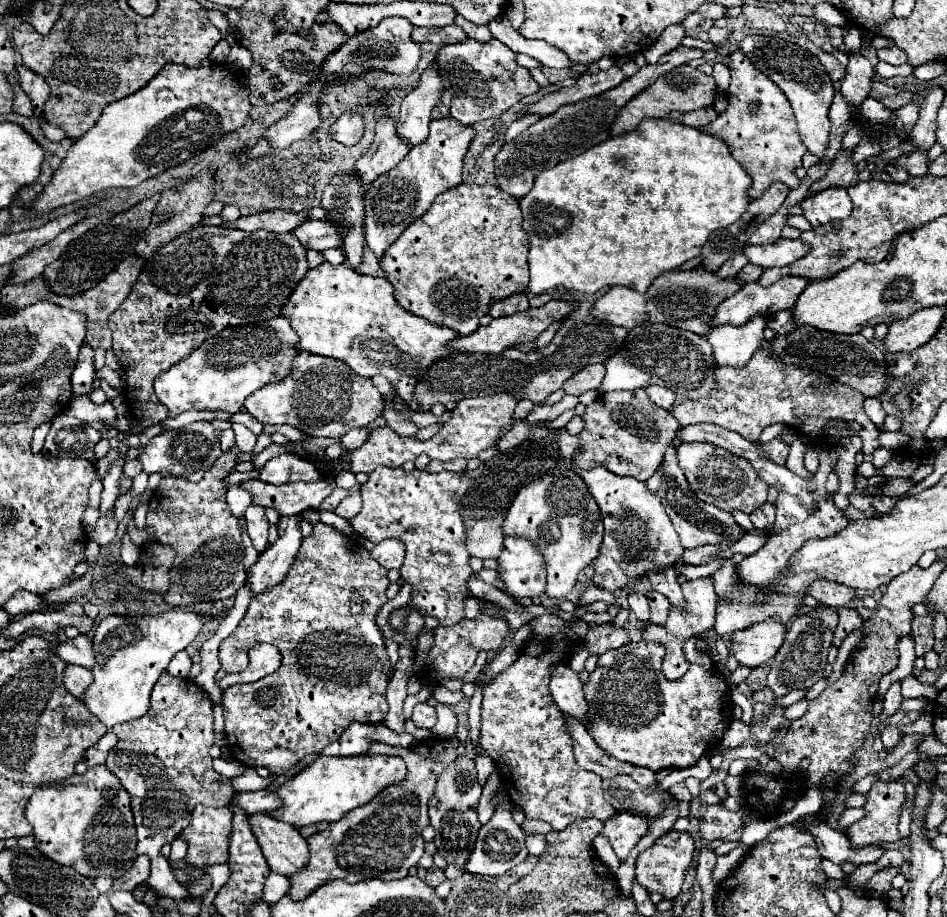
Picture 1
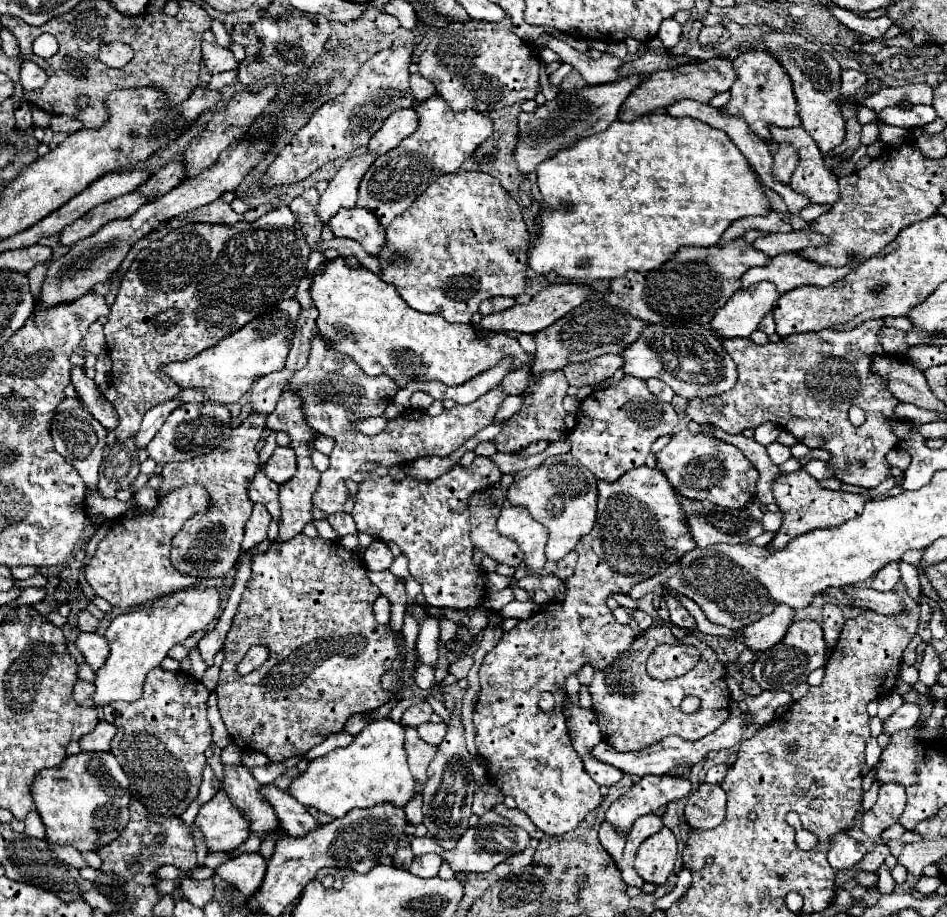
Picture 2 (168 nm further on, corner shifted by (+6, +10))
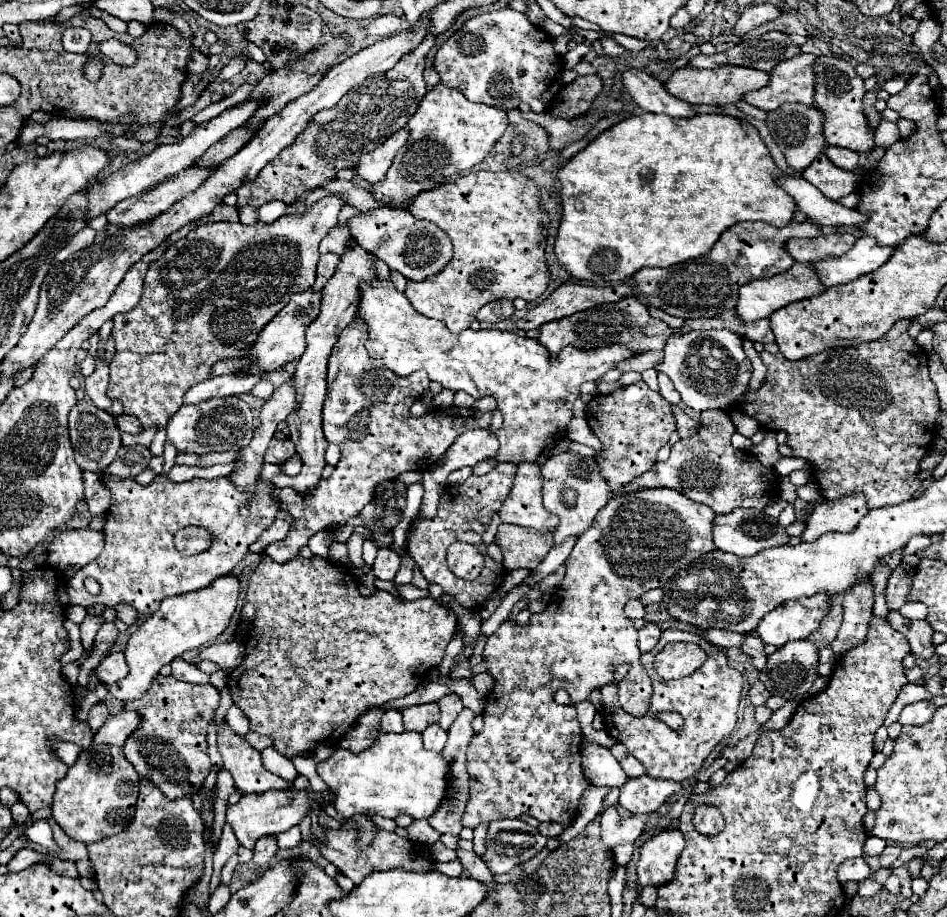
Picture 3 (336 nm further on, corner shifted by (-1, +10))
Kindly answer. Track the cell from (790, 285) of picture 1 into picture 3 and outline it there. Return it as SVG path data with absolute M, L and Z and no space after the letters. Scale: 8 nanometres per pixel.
M862 237L854 243L854 247L846 255L828 257L814 265L820 281L826 287L832 287L876 271L890 259L892 253L894 253L894 247L888 247L888 245L882 247L874 241L874 237Z

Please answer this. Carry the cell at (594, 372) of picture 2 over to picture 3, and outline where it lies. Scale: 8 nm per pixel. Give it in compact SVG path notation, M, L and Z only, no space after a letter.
M646 351L628 361L622 361L618 369L620 371L646 371L646 369L656 369L656 365L660 363L662 363L662 351Z

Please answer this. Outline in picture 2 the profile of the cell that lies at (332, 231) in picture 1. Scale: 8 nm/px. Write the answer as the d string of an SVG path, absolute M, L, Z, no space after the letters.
M339 209L339 213L335 213L335 217L331 217L331 221L325 225L333 231L335 237L355 239L369 255L377 255L385 243L385 229L369 209Z

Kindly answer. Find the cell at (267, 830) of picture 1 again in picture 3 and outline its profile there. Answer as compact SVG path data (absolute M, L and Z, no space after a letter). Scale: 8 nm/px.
M224 721L218 729L218 749L224 767L232 773L242 793L266 793L270 789L286 789L290 783L264 769L260 751L256 751L242 735L234 733Z

